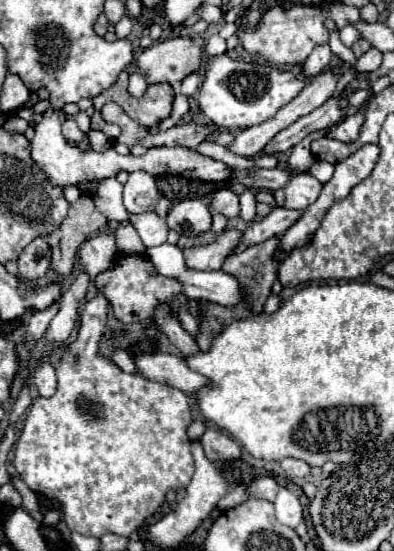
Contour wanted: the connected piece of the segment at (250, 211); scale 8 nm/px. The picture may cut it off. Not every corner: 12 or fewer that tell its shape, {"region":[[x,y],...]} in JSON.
{"region":[[245,189],[239,195],[245,221],[255,219],[255,193]]}

